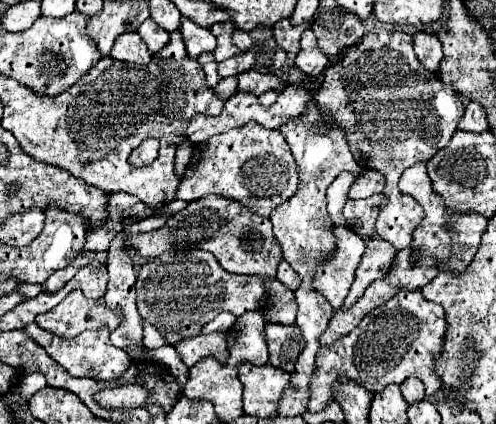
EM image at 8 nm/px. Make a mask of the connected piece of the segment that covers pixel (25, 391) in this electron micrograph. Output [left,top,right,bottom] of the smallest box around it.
[19,374,47,400]

